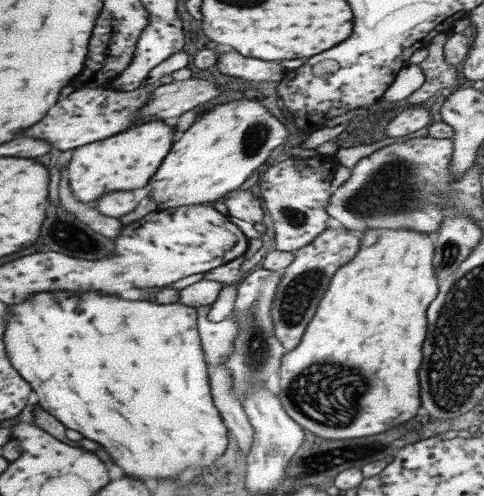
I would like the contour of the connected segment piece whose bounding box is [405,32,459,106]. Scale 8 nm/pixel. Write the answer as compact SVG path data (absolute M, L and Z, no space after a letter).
M443 32L443 34L437 34L435 38L429 40L429 44L427 44L427 50L429 50L427 58L421 64L417 64L421 68L423 76L425 76L425 82L405 100L407 104L419 106L421 102L429 100L437 90L453 88L453 86L459 84L457 82L459 74L455 70L457 66L451 64L451 62L447 62L445 54L443 54L443 46L447 42L447 36L449 34Z

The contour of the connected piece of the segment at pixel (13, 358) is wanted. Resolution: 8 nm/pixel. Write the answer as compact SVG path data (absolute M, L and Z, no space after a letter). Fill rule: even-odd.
M65 292L59 294L35 294L29 300L11 306L11 316L5 330L5 348L9 362L19 372L19 376L31 386L37 394L37 402L43 410L55 416L65 428L79 432L83 438L97 442L113 460L115 466L123 470L125 476L135 480L163 480L163 478L177 478L185 468L191 468L195 474L201 474L215 460L219 460L229 448L229 430L225 428L219 410L213 404L207 362L201 346L201 338L197 332L197 308L187 308L181 304L151 304L151 302L127 302L115 296L97 296L97 294L79 294L69 296Z

